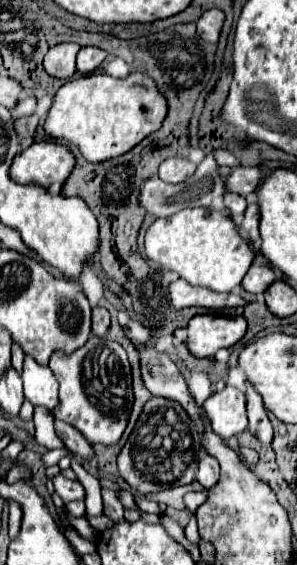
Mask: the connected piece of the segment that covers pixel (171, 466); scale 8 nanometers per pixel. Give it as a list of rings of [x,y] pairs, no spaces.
[[[153,397],[151,401],[147,401],[135,431],[121,449],[117,465],[121,477],[129,483],[129,487],[137,493],[147,495],[195,481],[199,449],[199,435],[195,433],[187,411],[177,401]]]

